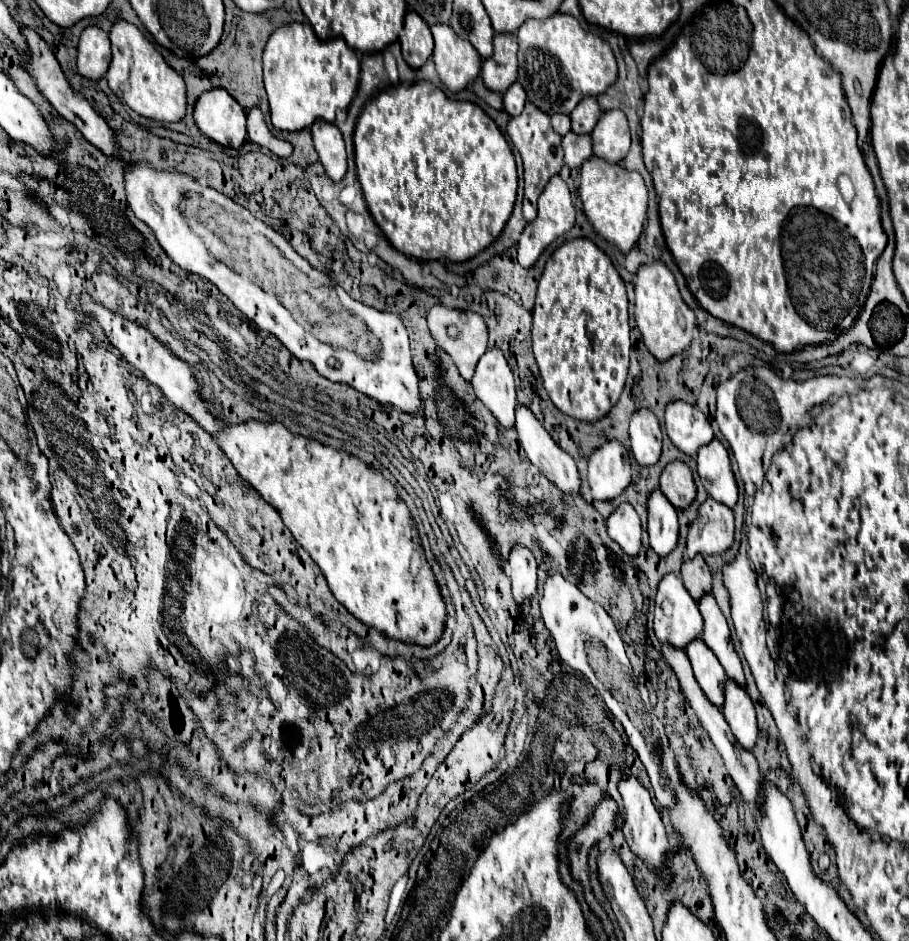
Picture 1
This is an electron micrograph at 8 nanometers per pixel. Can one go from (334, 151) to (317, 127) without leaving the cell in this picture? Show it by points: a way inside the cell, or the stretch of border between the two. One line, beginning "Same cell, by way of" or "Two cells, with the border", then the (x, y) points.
Same cell, by way of (320, 136)

